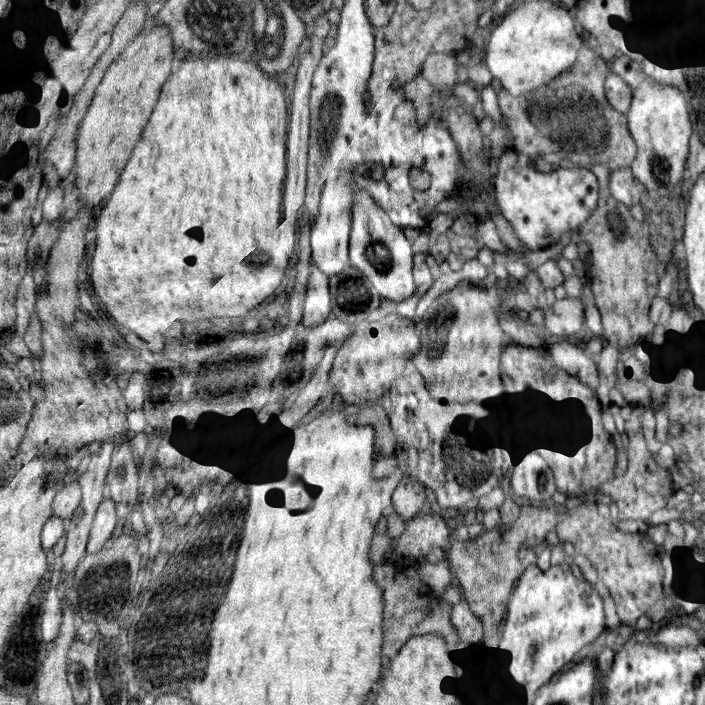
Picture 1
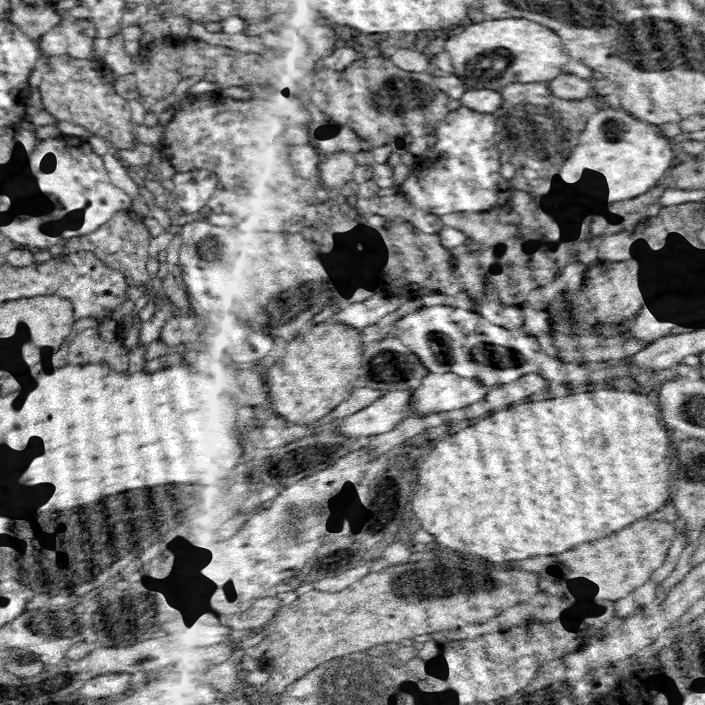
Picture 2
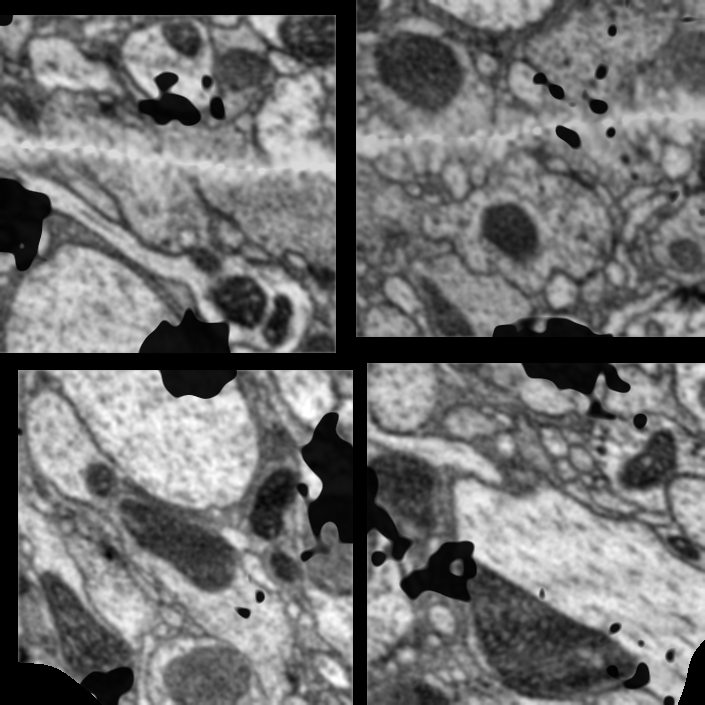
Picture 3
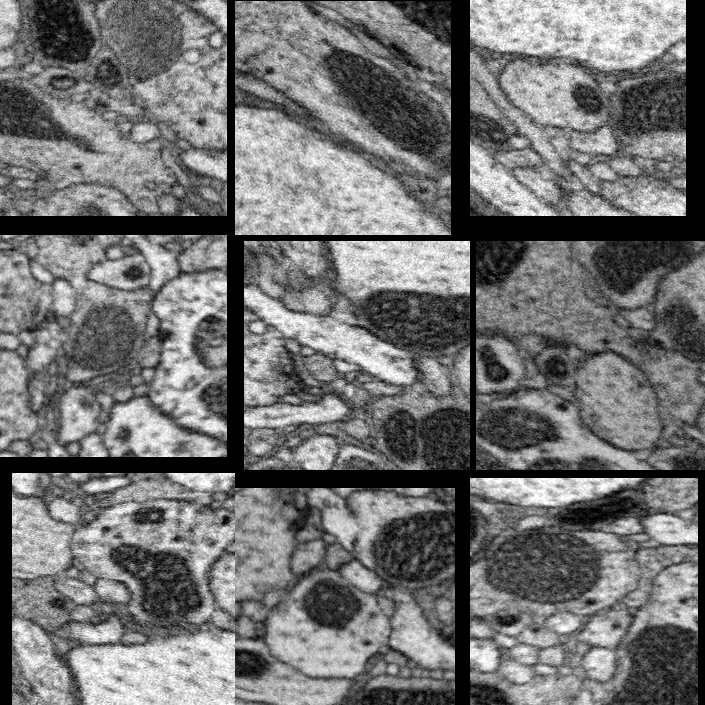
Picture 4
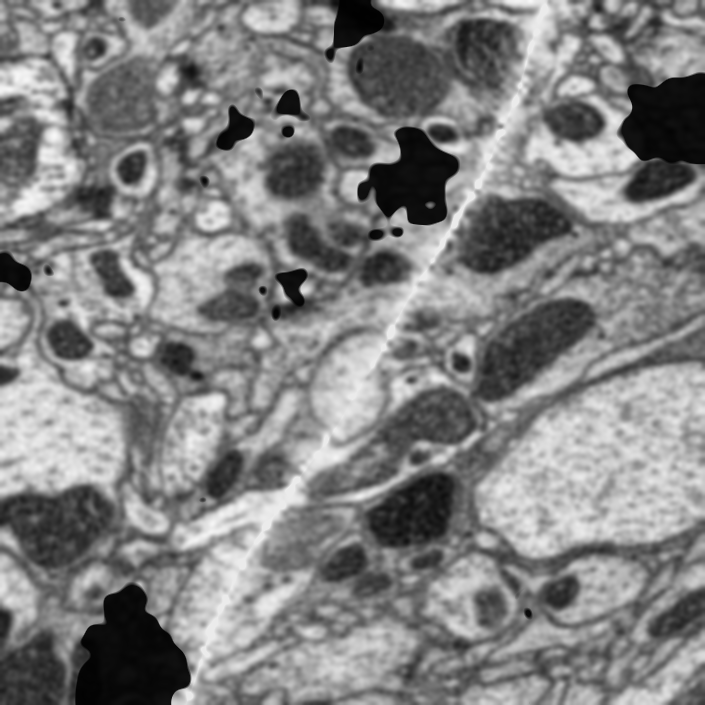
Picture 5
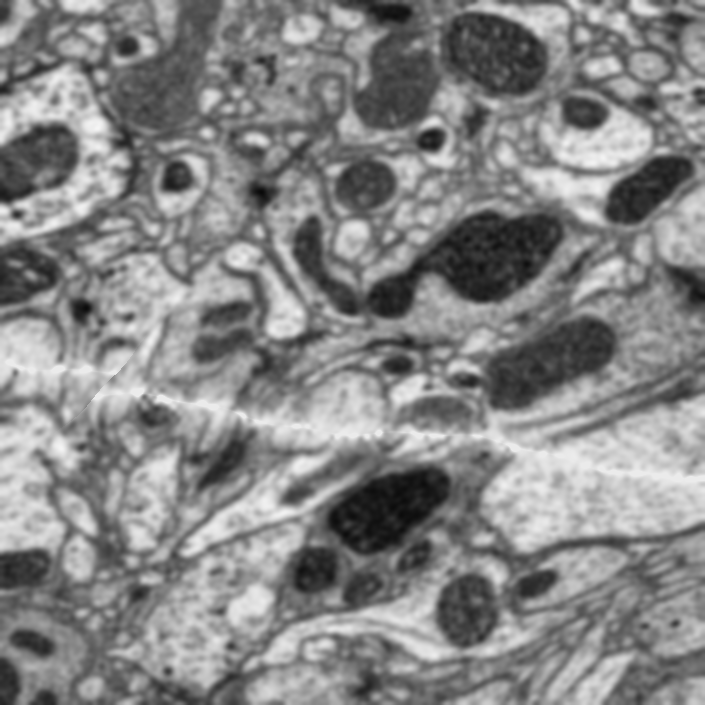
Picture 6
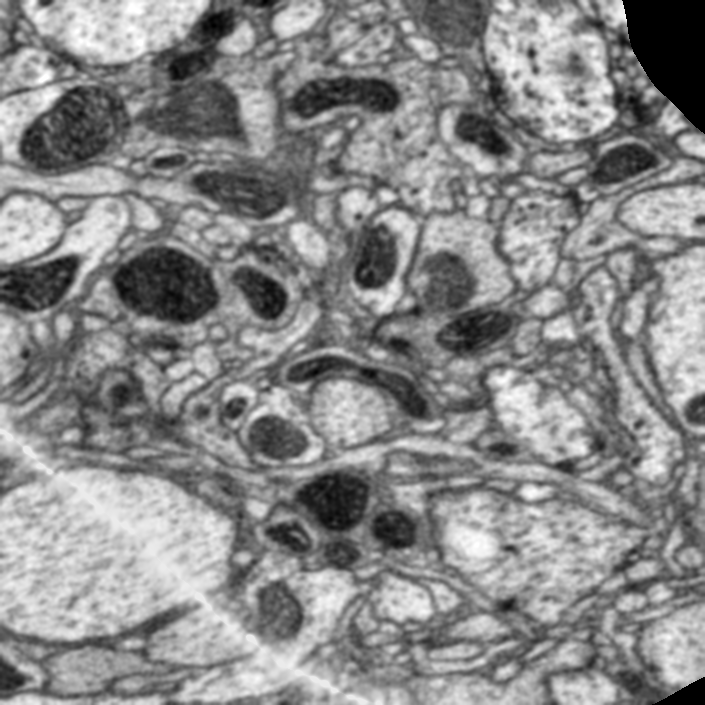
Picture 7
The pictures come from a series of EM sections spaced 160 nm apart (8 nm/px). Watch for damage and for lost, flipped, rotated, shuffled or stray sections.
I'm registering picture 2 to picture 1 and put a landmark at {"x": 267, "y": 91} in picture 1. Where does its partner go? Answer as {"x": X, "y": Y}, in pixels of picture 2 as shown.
{"x": 619, "y": 412}

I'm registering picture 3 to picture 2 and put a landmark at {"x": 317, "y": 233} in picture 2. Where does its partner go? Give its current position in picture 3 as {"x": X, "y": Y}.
{"x": 446, "y": 231}

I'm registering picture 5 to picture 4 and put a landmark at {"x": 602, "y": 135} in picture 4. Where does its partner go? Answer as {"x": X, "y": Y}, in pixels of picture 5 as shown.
{"x": 553, "y": 626}

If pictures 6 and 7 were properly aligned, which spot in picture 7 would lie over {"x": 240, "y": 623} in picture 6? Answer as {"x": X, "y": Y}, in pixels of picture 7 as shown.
{"x": 489, "y": 555}

